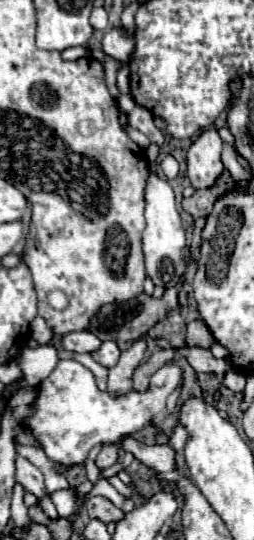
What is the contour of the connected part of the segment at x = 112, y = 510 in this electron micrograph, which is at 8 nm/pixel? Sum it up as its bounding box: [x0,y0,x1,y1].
[87,497,123,523]

